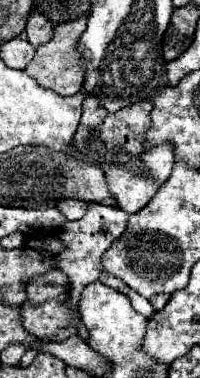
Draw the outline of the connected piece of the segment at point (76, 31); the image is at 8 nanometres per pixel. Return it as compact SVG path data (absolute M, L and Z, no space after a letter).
M79 16L77 20L59 24L53 28L53 36L49 42L45 42L43 46L37 46L33 60L27 64L25 72L43 88L53 90L59 96L73 96L81 90L83 86L83 68L79 64L79 52L77 52L77 38L83 34L85 30L85 22L87 16Z

